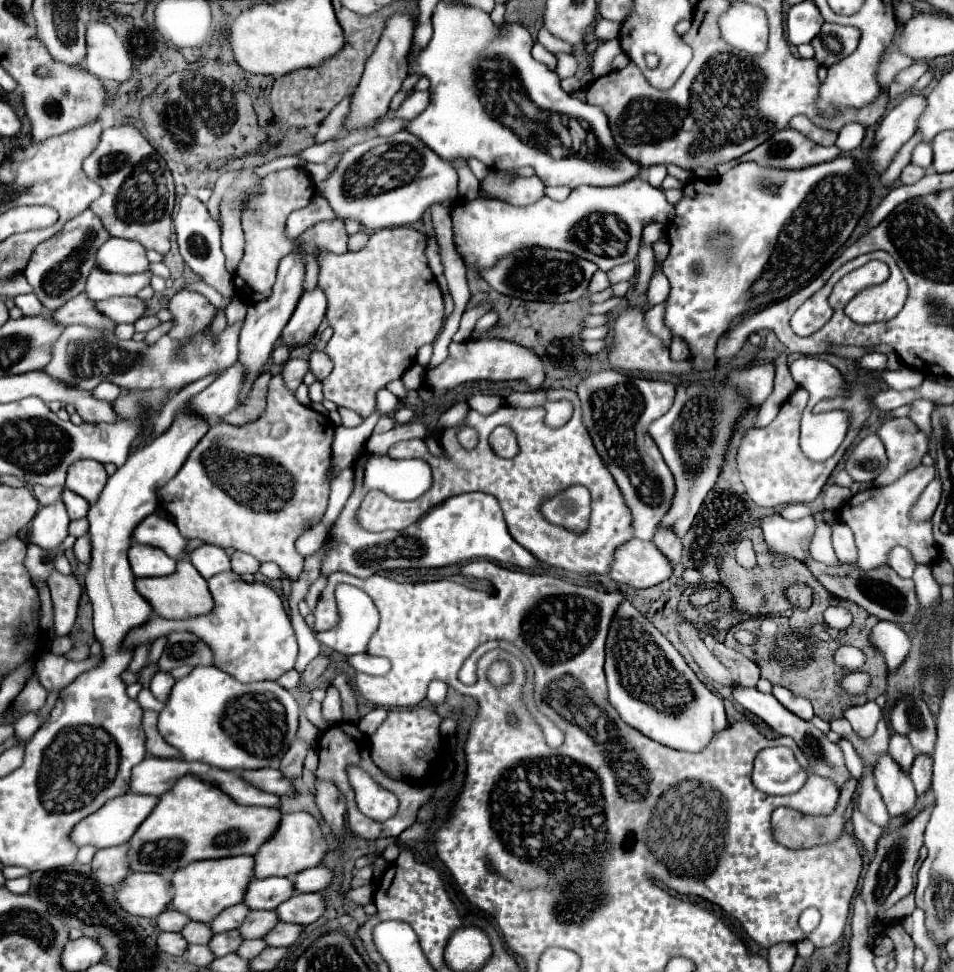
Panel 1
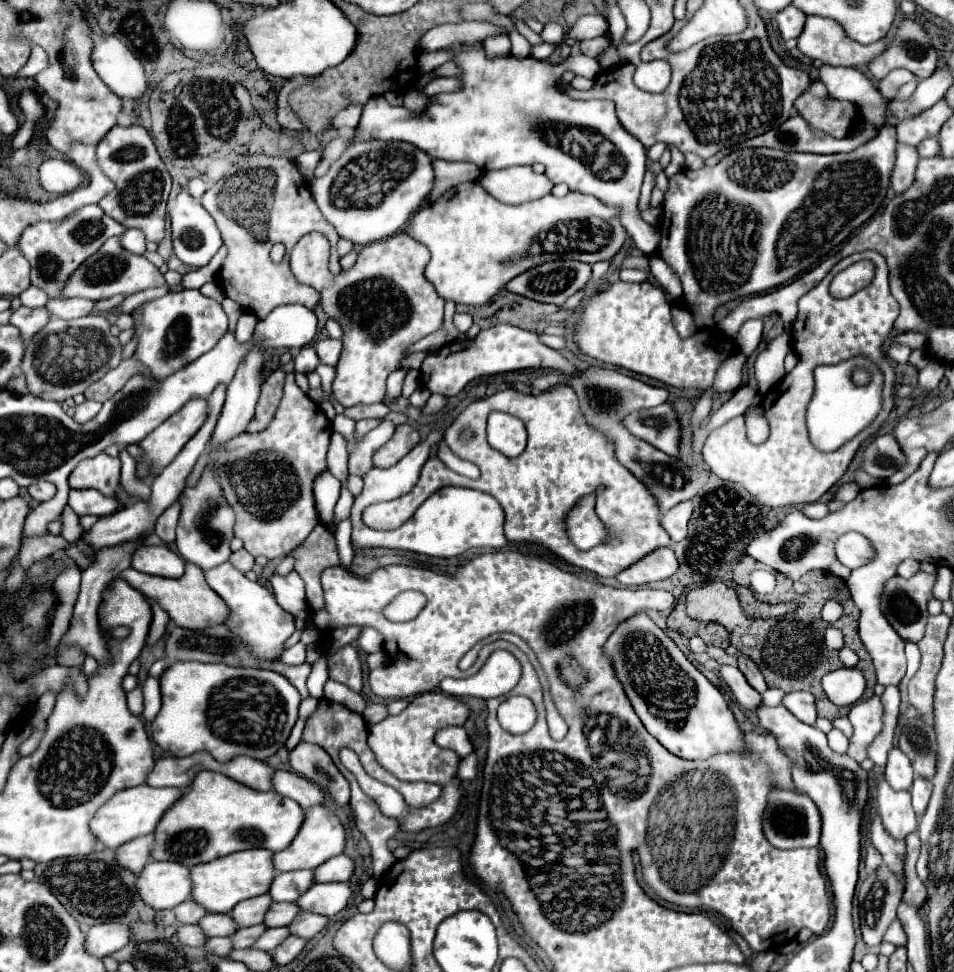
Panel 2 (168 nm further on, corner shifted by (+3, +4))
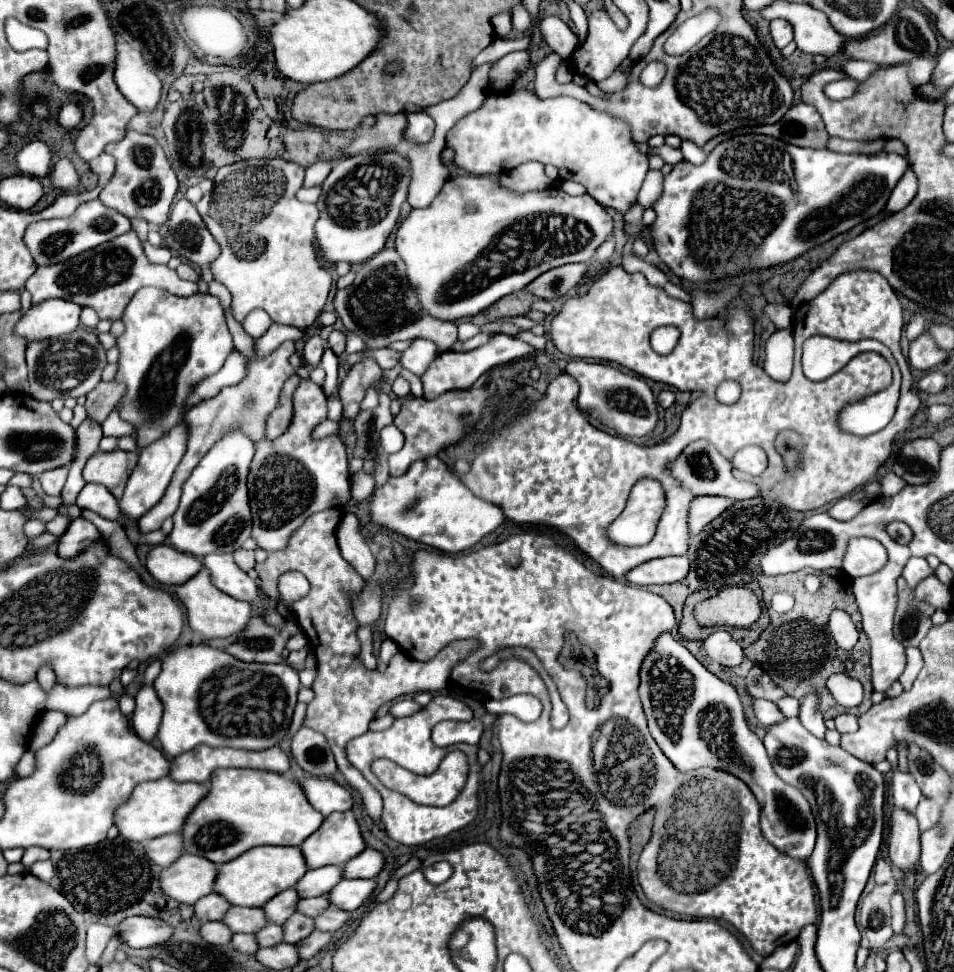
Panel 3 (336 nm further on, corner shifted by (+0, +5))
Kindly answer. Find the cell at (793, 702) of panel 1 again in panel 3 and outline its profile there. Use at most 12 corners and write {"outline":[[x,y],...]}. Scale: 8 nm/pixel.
{"outline":[[820,696],[800,700],[798,718],[814,736],[824,738],[826,726],[818,710]]}

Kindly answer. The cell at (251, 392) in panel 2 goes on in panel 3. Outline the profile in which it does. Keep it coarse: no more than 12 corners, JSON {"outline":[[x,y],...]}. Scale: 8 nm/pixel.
{"outline":[[226,432],[184,484],[170,542],[204,558],[250,538],[254,442]]}

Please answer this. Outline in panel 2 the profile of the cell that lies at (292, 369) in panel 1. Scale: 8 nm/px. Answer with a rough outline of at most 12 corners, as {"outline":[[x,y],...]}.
{"outline":[[313,345],[295,357],[295,371],[309,373],[319,365]]}

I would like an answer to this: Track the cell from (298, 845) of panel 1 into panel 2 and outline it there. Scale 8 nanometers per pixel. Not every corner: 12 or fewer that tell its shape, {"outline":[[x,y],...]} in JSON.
{"outline":[[327,807],[307,809],[295,841],[273,855],[277,872],[317,869],[345,849]]}

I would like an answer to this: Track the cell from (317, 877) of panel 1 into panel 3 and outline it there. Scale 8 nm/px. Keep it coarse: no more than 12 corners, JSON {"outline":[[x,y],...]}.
{"outline":[[366,848],[346,862],[344,878],[374,878],[384,866],[378,850]]}

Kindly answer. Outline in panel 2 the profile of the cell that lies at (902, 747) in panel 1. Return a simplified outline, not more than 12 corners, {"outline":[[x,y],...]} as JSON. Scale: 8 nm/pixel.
{"outline":[[899,747],[889,753],[885,779],[893,789],[913,785],[911,761]]}

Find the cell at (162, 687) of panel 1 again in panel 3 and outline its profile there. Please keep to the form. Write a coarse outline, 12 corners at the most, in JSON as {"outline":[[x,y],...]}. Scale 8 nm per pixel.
{"outline":[[152,684],[136,694],[132,728],[152,742],[164,706]]}

